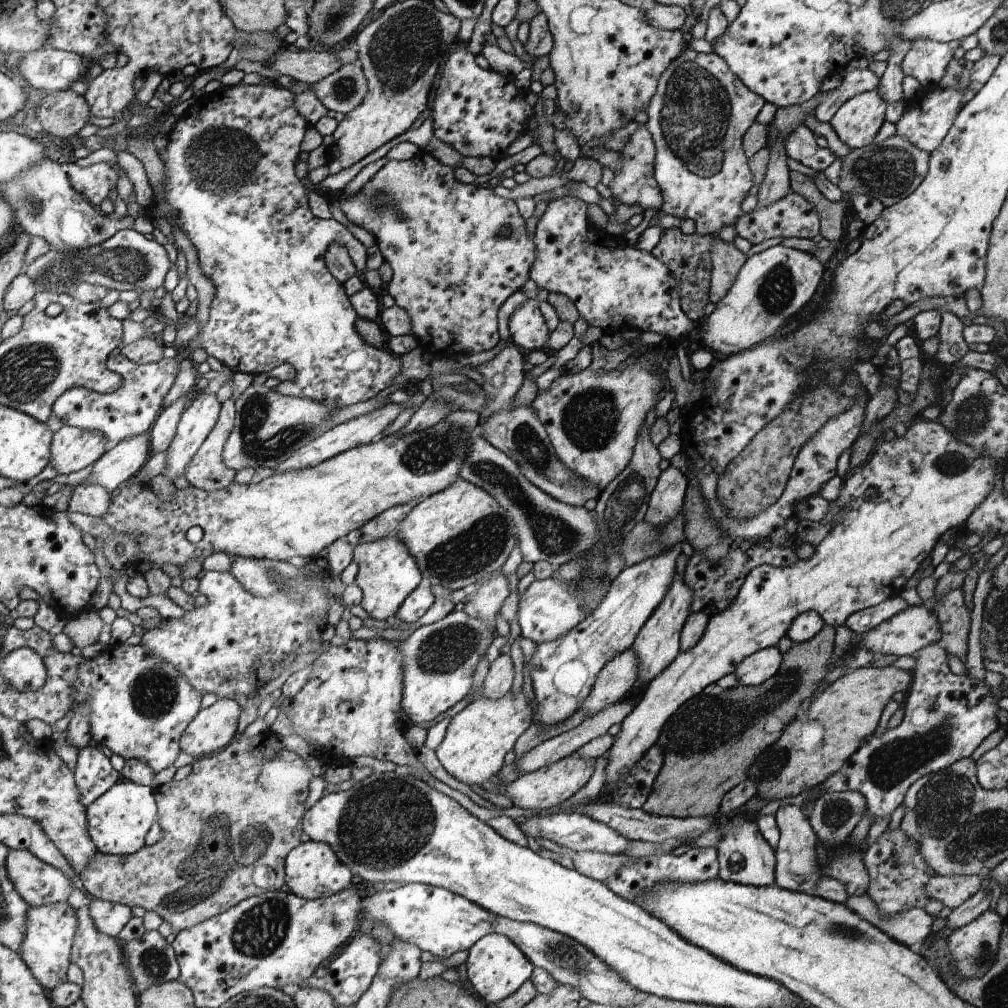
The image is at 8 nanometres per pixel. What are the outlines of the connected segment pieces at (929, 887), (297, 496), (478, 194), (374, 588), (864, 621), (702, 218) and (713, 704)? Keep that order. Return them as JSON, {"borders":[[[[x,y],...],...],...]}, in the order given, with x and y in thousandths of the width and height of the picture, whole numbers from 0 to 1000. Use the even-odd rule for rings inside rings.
{"borders":[[[[928,868],[919,877],[919,889],[933,893],[940,901],[948,901],[972,883],[974,871],[966,869]]],[[[444,417],[437,418],[427,425],[421,425],[421,427],[413,427],[409,431],[389,431],[389,433],[383,433],[383,435],[373,436],[367,440],[354,442],[348,444],[347,446],[338,448],[321,458],[314,460],[313,462],[306,465],[300,466],[284,466],[280,470],[271,470],[266,474],[260,476],[260,478],[252,480],[239,480],[230,477],[224,484],[220,486],[214,486],[210,488],[204,488],[194,482],[188,480],[183,486],[175,486],[172,495],[168,497],[162,497],[155,491],[148,481],[137,483],[133,478],[126,477],[123,481],[115,484],[110,491],[109,504],[107,508],[101,510],[101,518],[107,521],[113,528],[122,529],[134,534],[137,537],[139,545],[135,545],[136,551],[132,552],[134,560],[135,559],[148,559],[151,560],[150,563],[161,563],[163,560],[173,560],[173,562],[183,562],[187,560],[188,556],[196,556],[196,558],[202,558],[204,554],[212,549],[220,548],[225,550],[227,553],[231,554],[233,552],[242,554],[253,554],[253,555],[274,555],[277,557],[310,557],[312,552],[320,544],[327,542],[327,540],[332,539],[333,536],[344,533],[349,527],[359,524],[372,512],[379,510],[379,508],[384,507],[385,504],[391,502],[401,502],[405,498],[411,498],[413,496],[416,498],[418,495],[423,495],[435,488],[440,487],[446,480],[450,480],[452,476],[456,473],[456,464],[466,448],[466,433],[469,429],[464,429],[464,427],[458,427],[458,425],[452,425],[450,421],[446,421]],[[192,522],[198,522],[201,526],[201,534],[196,539],[190,539],[187,534],[185,534],[185,528]]],[[[412,153],[411,156],[404,159],[387,158],[359,185],[357,190],[353,190],[347,196],[341,196],[337,190],[330,191],[329,194],[336,194],[335,200],[337,207],[341,213],[353,224],[361,226],[367,230],[376,244],[377,250],[382,260],[385,260],[390,268],[390,275],[386,280],[386,292],[391,296],[392,302],[401,306],[407,313],[407,332],[413,335],[417,342],[417,346],[427,347],[431,351],[431,355],[435,355],[435,351],[442,351],[438,347],[442,345],[458,345],[458,351],[474,351],[480,345],[489,346],[494,341],[494,325],[492,325],[492,317],[494,317],[494,306],[502,300],[502,296],[516,288],[524,277],[527,276],[527,267],[532,259],[532,242],[529,236],[524,236],[522,219],[518,216],[512,200],[508,197],[502,197],[495,194],[492,190],[480,187],[480,185],[468,185],[468,182],[462,183],[452,178],[450,175],[450,167],[441,164],[434,156],[428,153]],[[504,224],[508,228],[506,234],[498,236],[496,228]]],[[[392,527],[373,538],[361,538],[350,544],[350,557],[355,561],[352,579],[359,585],[358,601],[365,607],[367,613],[383,615],[393,612],[393,607],[409,589],[421,577],[413,554],[405,548],[405,542],[401,536],[395,534]]],[[[893,590],[880,593],[869,601],[844,609],[839,614],[838,620],[849,629],[860,628],[892,607],[897,607],[901,601]]],[[[683,46],[677,54],[671,58],[670,62],[662,67],[662,70],[655,75],[653,89],[649,97],[646,99],[646,103],[643,106],[643,121],[641,122],[642,128],[647,133],[647,139],[650,140],[650,148],[653,152],[650,155],[650,178],[654,183],[655,190],[657,190],[658,198],[657,204],[655,204],[655,210],[671,214],[675,217],[685,216],[688,218],[689,222],[689,231],[694,232],[694,234],[710,233],[720,226],[720,224],[730,224],[733,216],[736,216],[740,210],[736,210],[734,202],[736,198],[740,196],[742,188],[748,185],[746,181],[746,171],[742,167],[742,157],[736,149],[736,139],[730,141],[730,135],[738,135],[742,131],[742,127],[750,121],[753,115],[753,111],[758,105],[759,99],[757,95],[754,95],[753,92],[746,91],[746,88],[743,88],[741,84],[737,82],[737,79],[734,79],[733,75],[730,75],[729,71],[726,71],[725,67],[722,67],[722,63],[718,62],[717,57],[712,56],[710,53],[693,53],[688,51],[688,48]]],[[[817,620],[815,625],[800,637],[787,638],[777,649],[777,658],[773,666],[765,674],[750,681],[732,679],[723,685],[714,687],[712,690],[700,688],[690,689],[683,694],[673,705],[663,713],[654,738],[659,742],[658,764],[651,773],[649,784],[638,798],[638,804],[643,808],[661,811],[708,811],[712,808],[716,792],[727,780],[742,773],[742,762],[760,742],[777,729],[782,718],[794,707],[794,698],[805,692],[813,679],[819,675],[821,660],[827,651],[827,631],[829,622]]]]}

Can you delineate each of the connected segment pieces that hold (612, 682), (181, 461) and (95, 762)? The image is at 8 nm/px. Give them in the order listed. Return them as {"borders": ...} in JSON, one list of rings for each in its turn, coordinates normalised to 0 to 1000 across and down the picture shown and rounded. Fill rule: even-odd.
{"borders":[[[[627,643],[611,650],[598,661],[576,703],[581,711],[597,706],[601,700],[615,696],[625,688],[633,673],[633,655]]],[[[201,389],[181,410],[175,424],[175,431],[166,444],[165,464],[162,470],[169,476],[175,476],[185,468],[190,452],[205,437],[210,425],[217,417],[221,401],[215,391]]],[[[89,738],[78,743],[73,769],[83,801],[91,798],[95,792],[122,773],[121,768],[113,764],[109,753]]]]}

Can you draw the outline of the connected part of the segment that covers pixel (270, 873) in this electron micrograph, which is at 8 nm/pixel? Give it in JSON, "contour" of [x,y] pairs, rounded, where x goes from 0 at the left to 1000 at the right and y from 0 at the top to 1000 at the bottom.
{"contour":[[[270,727],[257,728],[250,731],[239,729],[226,738],[220,745],[216,745],[208,750],[202,750],[200,753],[195,753],[190,759],[188,770],[185,770],[181,774],[176,775],[174,772],[171,775],[161,778],[155,783],[155,791],[158,797],[158,812],[159,820],[161,821],[161,831],[153,837],[153,839],[143,839],[137,845],[130,848],[104,848],[97,846],[91,855],[87,857],[87,861],[80,865],[77,875],[78,879],[86,886],[89,891],[102,892],[112,896],[119,896],[128,900],[141,899],[143,903],[155,905],[163,915],[169,915],[175,924],[188,921],[204,912],[209,912],[211,909],[228,903],[233,900],[236,895],[244,893],[246,890],[252,890],[263,886],[258,879],[252,877],[252,873],[270,873],[272,875],[272,884],[278,883],[282,877],[282,851],[300,837],[300,823],[298,823],[298,813],[300,808],[304,806],[304,792],[306,792],[306,778],[312,772],[308,768],[308,763],[305,760],[304,754],[296,747],[278,741],[280,732],[272,730]]]}

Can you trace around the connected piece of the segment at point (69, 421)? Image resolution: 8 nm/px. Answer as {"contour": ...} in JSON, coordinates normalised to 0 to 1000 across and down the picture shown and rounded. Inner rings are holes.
{"contour":[[[121,350],[106,355],[106,365],[122,373],[121,383],[115,389],[103,391],[86,385],[69,385],[55,399],[54,410],[63,422],[79,427],[99,429],[109,438],[120,438],[149,427],[161,405],[161,397],[173,383],[175,361],[180,355],[162,355],[156,360],[135,361]],[[175,357],[175,359],[173,359]]]}

